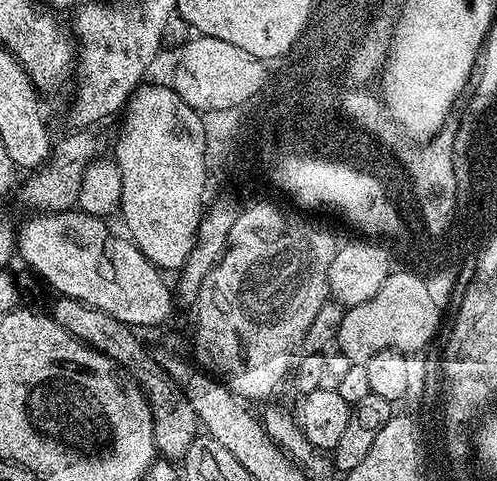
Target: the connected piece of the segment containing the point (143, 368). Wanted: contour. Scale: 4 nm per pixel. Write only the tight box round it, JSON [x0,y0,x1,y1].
[51,296,199,461]

